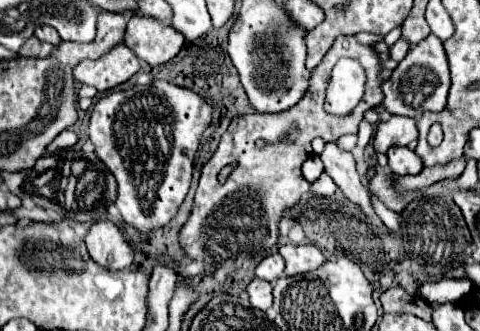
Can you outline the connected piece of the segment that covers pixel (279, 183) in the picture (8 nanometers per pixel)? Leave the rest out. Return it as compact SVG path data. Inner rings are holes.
M338 37L324 55L322 63L312 69L308 91L294 107L282 113L250 113L236 117L230 123L228 131L222 135L216 153L206 161L206 165L202 165L192 213L180 229L180 247L184 249L186 257L194 261L204 259L206 269L216 271L226 261L230 261L230 267L240 267L256 251L274 247L278 239L278 221L282 219L284 211L296 205L310 191L310 183L300 173L302 163L312 155L310 141L314 137L336 141L340 135L358 133L358 123L362 121L364 111L378 107L382 101L382 79L378 77L378 73L378 55L368 45L360 45L354 37ZM342 57L356 59L364 67L366 91L362 101L348 117L334 117L328 115L322 107L324 87L330 79L332 67ZM258 139L266 139L268 145L258 149ZM226 165L234 165L234 169L228 175L226 183L218 185L216 177Z

